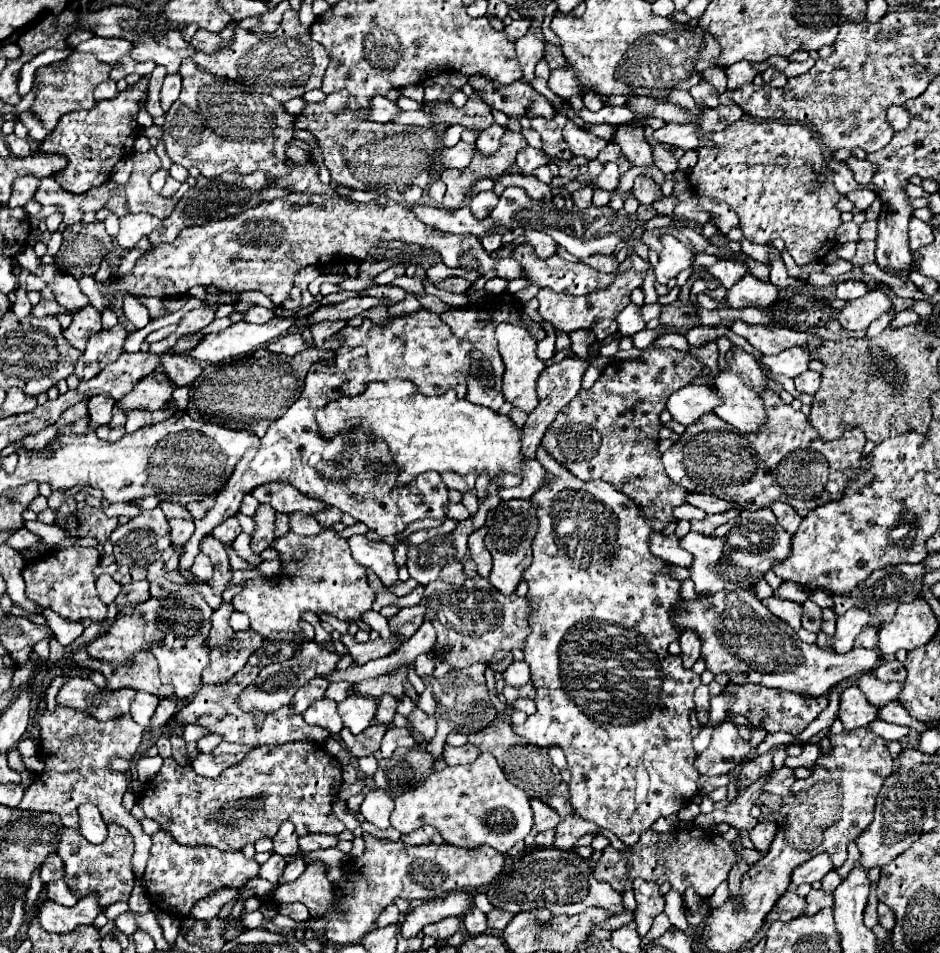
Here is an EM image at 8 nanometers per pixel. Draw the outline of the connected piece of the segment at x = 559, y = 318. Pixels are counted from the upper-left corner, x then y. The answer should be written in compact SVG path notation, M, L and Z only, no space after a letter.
M632 254L632 270L628 270L626 274L618 274L618 278L614 280L614 284L608 290L586 294L586 296L570 296L570 294L556 294L550 288L540 288L540 292L536 296L540 300L538 314L542 316L544 322L550 322L554 326L554 330L564 332L564 334L570 334L580 328L592 328L598 318L616 318L618 316L618 312L630 302L632 290L642 286L646 272L648 272L648 262L642 260L638 254Z

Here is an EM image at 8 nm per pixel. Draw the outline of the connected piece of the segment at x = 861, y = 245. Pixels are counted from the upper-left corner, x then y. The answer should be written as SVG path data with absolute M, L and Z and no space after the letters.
M858 242L858 250L856 256L852 258L852 264L864 266L868 262L874 262L874 250L876 250L874 242Z

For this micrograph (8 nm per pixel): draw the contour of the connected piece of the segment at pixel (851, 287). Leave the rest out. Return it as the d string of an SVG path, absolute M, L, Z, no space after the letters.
M844 280L836 286L836 296L842 300L856 300L860 296L864 296L868 292L868 284L860 282L860 280Z

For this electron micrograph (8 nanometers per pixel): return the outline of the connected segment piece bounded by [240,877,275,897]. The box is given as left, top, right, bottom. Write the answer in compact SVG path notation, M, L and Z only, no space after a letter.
M259 877L250 879L243 887L240 888L240 890L253 890L256 897L260 897L266 892L274 889L274 884L271 884L264 879L260 879Z

